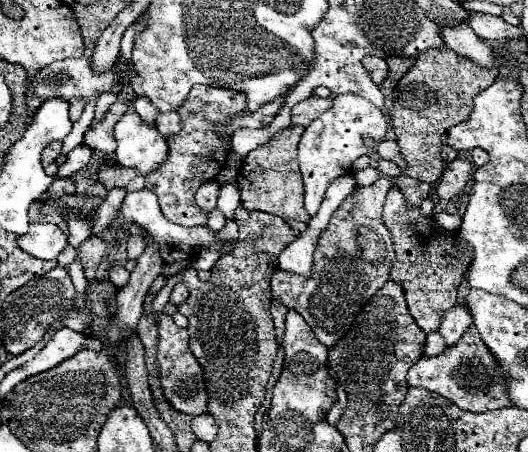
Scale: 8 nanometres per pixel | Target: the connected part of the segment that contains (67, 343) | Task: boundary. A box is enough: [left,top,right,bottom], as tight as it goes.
[24,329,102,375]

